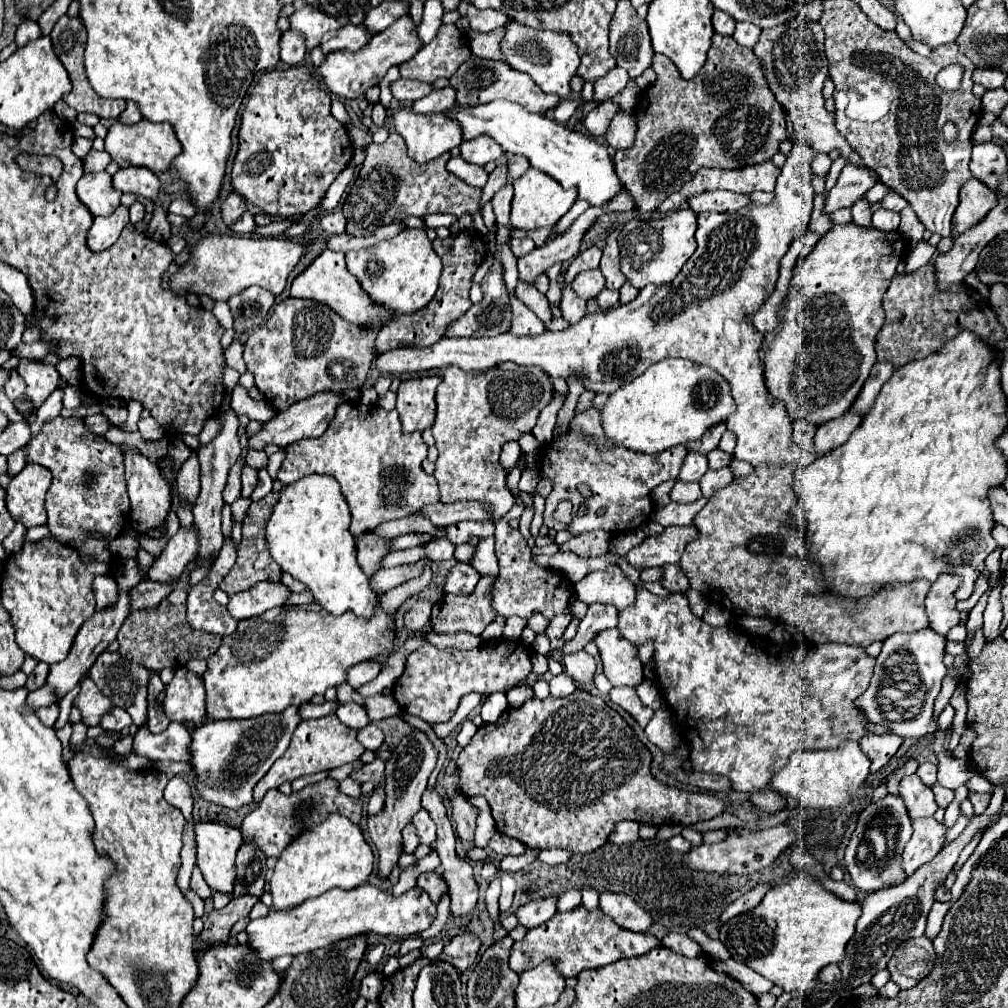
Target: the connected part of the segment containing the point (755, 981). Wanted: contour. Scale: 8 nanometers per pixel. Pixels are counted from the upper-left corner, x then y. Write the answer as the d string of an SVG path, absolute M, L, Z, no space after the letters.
M727 959L727 961L711 961L713 971L717 973L725 973L731 979L735 979L737 983L741 983L741 987L749 993L753 993L755 997L767 993L773 985L771 981L765 981L759 973L755 973L753 969L749 969L747 965L735 961L735 959Z

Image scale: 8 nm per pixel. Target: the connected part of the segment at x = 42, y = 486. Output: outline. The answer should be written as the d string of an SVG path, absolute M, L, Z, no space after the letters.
M27 463L19 475L15 475L7 485L7 509L11 517L25 527L45 525L45 495L51 485L51 473L37 465Z

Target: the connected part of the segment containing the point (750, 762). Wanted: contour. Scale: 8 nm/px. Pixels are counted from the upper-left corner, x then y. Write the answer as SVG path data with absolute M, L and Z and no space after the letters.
M637 587L635 607L619 613L619 631L635 645L643 645L647 639L655 641L653 659L657 663L661 689L693 747L693 769L727 777L733 791L753 793L765 789L775 771L783 769L791 753L797 749L831 749L841 741L857 741L869 733L865 729L867 719L863 719L853 705L853 701L867 689L875 665L875 659L871 659L861 647L827 643L797 651L739 631L733 625L713 629L691 613L683 593L663 599L641 587Z

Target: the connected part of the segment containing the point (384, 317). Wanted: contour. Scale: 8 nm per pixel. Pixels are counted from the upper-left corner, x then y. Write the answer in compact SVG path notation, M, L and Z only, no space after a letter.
M325 249L291 285L291 295L293 297L301 297L301 299L313 299L319 303L329 305L337 315L341 315L345 321L355 323L355 325L363 325L363 327L371 327L371 329L381 329L383 323L387 323L393 315L389 309L377 305L375 301L369 299L369 295L363 291L361 283L355 279L355 275L351 275L345 267L345 255L343 253L335 253Z

